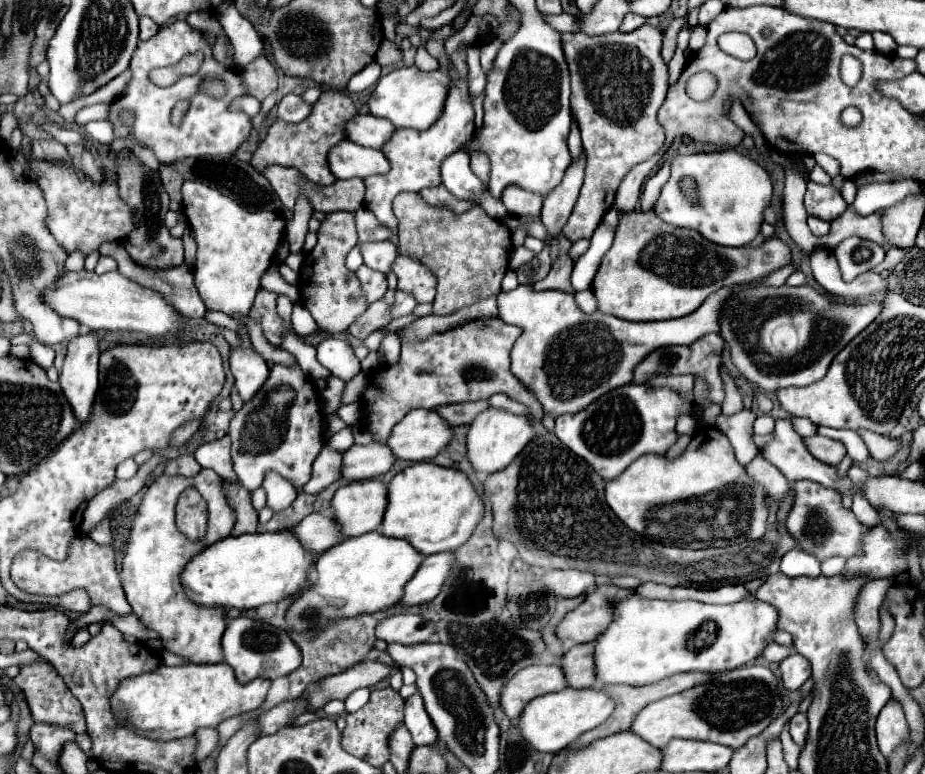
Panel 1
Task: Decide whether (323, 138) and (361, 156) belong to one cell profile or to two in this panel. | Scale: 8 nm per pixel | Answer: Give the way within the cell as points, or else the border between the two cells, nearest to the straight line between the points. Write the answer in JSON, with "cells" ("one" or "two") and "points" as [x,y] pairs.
{"cells":"two","points":[[336,180],[335,176],[331,173],[331,170],[329,169],[327,155],[328,152],[337,143],[340,143],[344,138],[346,138]]}

